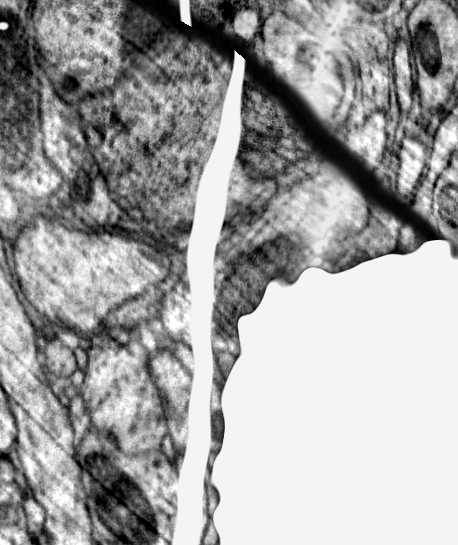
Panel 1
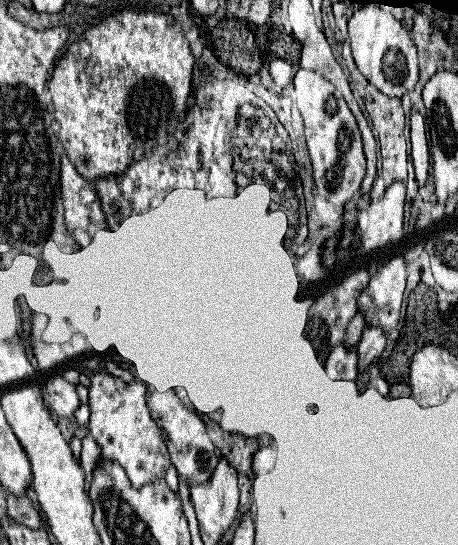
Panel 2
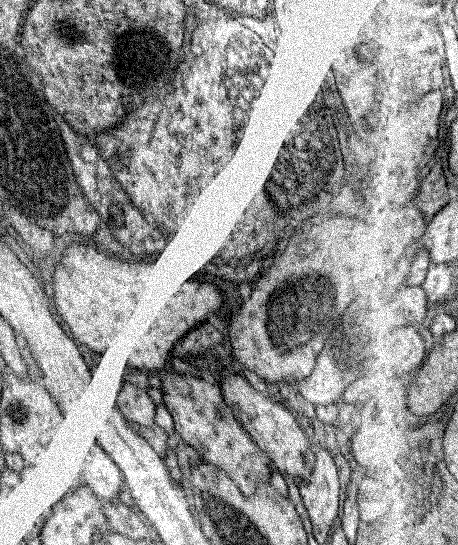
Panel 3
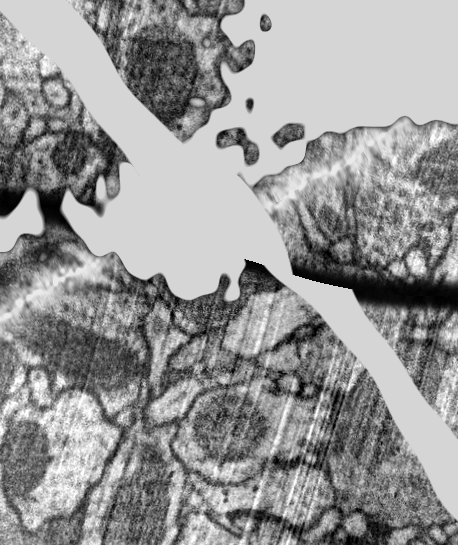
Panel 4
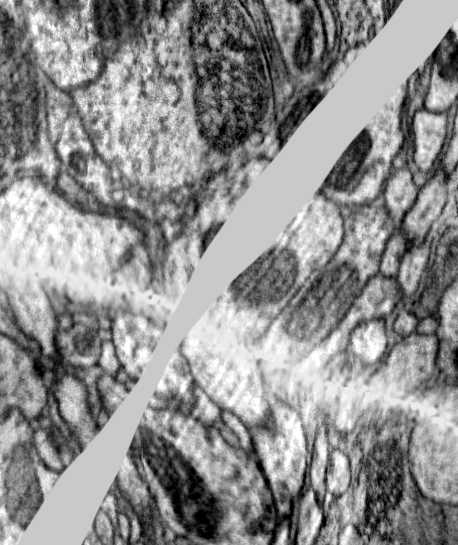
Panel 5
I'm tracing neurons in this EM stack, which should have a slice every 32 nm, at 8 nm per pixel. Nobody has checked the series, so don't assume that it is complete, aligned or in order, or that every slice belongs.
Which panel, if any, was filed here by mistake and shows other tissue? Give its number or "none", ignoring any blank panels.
4

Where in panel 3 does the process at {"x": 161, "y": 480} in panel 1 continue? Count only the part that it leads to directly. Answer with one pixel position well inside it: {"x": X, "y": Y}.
{"x": 264, "y": 544}

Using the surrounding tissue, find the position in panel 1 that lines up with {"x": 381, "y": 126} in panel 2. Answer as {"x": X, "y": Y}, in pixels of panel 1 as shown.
{"x": 360, "y": 52}

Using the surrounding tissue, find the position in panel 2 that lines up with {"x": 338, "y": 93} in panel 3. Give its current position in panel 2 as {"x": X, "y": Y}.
{"x": 307, "y": 146}

